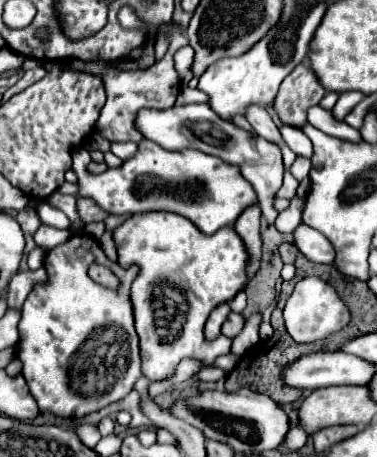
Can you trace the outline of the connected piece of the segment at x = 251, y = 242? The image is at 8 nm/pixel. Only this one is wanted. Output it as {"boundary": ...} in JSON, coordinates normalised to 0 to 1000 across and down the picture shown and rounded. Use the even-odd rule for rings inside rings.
{"boundary":[[[668,446],[658,451],[637,477],[626,481],[621,499],[626,508],[642,516],[658,556],[663,556],[663,573],[658,573],[658,604],[668,608],[679,600],[679,591],[690,586],[690,560],[695,560],[695,525],[690,525],[690,451]]]}

